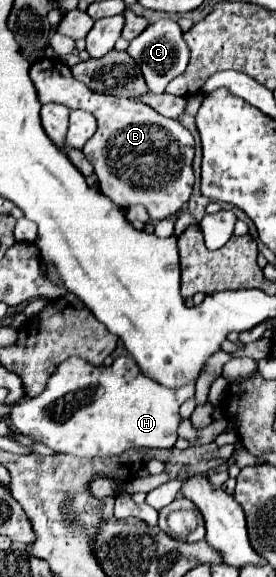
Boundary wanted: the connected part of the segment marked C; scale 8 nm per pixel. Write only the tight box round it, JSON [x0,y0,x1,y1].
[127,18,189,94]

